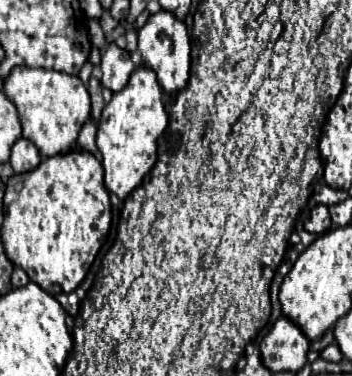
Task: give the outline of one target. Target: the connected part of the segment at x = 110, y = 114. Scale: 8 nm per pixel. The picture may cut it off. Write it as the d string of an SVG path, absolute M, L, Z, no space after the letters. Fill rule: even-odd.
M139 66L127 86L113 94L113 100L103 108L97 132L97 148L105 168L105 186L111 194L125 200L153 168L157 160L157 138L167 128L169 116L163 108L161 86L153 70Z

